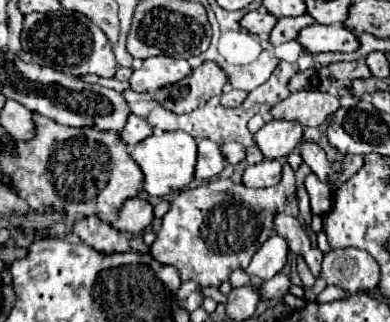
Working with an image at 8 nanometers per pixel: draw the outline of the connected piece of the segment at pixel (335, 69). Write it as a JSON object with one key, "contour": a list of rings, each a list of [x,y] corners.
{"contour":[[[354,60],[354,62],[336,62],[328,66],[330,78],[336,78],[342,86],[348,86],[356,78],[370,78],[370,70],[364,60]]]}

